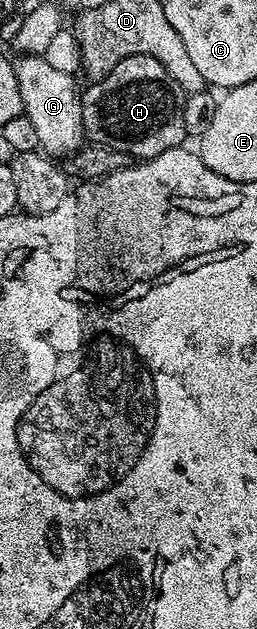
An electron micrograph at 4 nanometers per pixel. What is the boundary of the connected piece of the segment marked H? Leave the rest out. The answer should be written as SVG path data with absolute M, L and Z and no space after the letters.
M149 55L126 57L118 61L118 65L114 65L114 69L105 79L89 82L87 85L89 87L85 86L80 96L82 121L84 134L93 144L113 147L131 155L133 160L143 161L181 146L189 138L184 116L186 92L180 88L178 81L174 81L174 77L170 77L170 73L166 73L166 69L154 57Z

